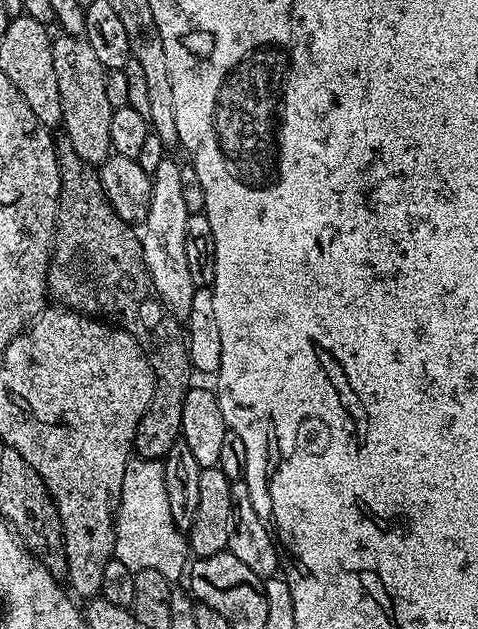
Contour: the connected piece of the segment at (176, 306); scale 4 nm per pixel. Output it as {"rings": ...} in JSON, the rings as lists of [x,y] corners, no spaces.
{"rings":[[[165,157],[162,165],[152,174],[150,213],[144,218],[140,244],[144,264],[152,279],[152,287],[169,315],[184,321],[190,313],[190,301],[194,301],[197,286],[190,277],[190,265],[186,261],[186,221],[188,210],[182,197],[181,164],[172,157]]]}

